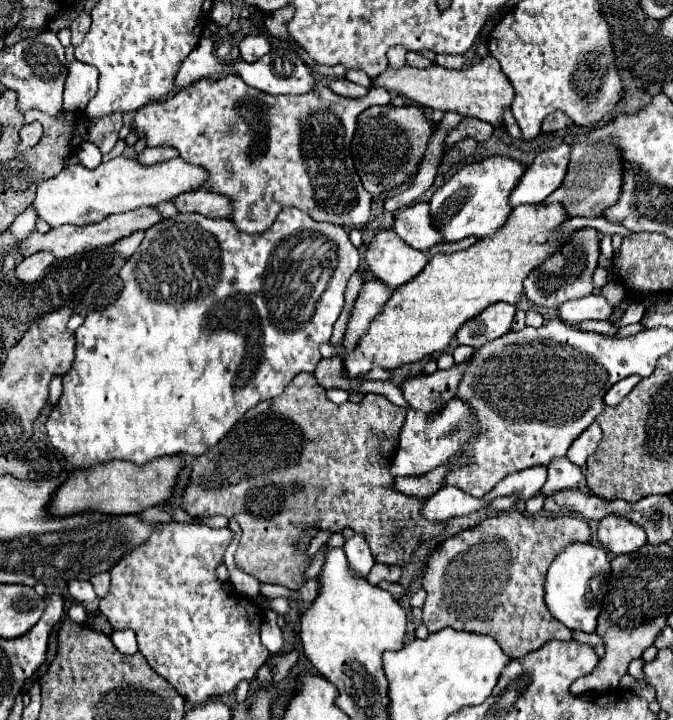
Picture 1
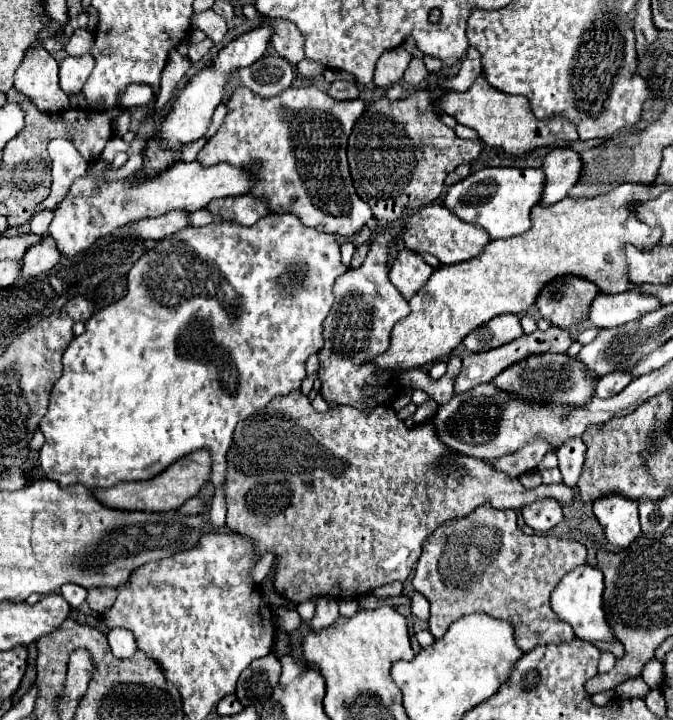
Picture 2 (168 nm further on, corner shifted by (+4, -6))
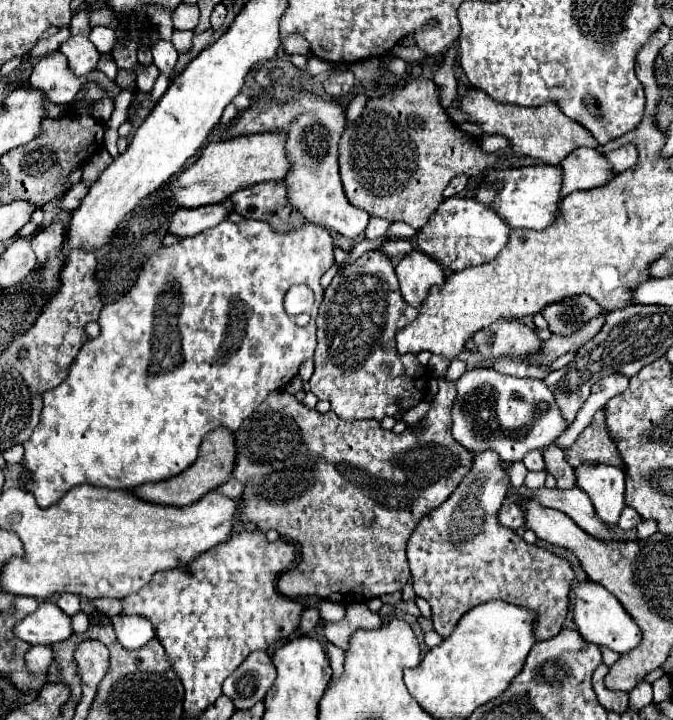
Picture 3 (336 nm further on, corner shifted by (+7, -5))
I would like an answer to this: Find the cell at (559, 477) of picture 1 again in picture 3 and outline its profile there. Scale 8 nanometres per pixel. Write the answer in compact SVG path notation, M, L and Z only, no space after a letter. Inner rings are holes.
M542 451L526 453L524 465L526 465L530 471L544 471L544 457L542 457Z

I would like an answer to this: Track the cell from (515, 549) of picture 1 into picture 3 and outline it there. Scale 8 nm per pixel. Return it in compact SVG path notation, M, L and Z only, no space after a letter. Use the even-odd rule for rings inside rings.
M476 453L472 461L472 473L460 483L456 495L452 495L444 505L440 505L440 509L434 509L428 517L424 517L424 521L416 525L416 533L412 533L408 541L408 561L414 591L418 597L430 603L434 631L442 637L448 637L452 633L452 629L466 611L494 599L502 599L506 603L534 611L536 641L556 637L564 625L568 613L568 591L574 579L572 565L568 559L538 545L530 545L520 535L516 535L514 529L500 525L498 511L506 499L508 485L510 479L500 463L500 457L496 457L496 453Z

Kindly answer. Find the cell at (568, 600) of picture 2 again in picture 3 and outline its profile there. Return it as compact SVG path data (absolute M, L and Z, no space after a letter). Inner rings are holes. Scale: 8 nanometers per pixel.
M590 579L576 583L572 587L570 599L572 599L574 623L586 641L596 643L598 647L608 647L618 653L628 653L630 649L634 649L640 643L640 637L642 637L640 627L632 621L632 617L628 617L628 613L620 605L620 601L616 601L616 597L600 583L590 581Z

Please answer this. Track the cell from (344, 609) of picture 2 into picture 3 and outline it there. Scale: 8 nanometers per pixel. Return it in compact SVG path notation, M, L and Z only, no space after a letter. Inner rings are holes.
M326 642L326 650L333 672L331 680L338 679L344 670L344 651L329 642Z

